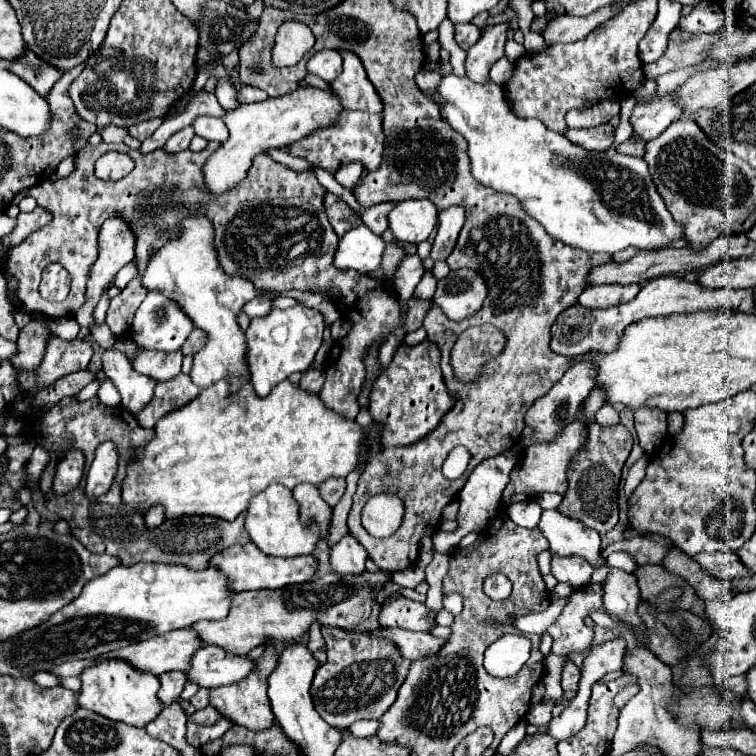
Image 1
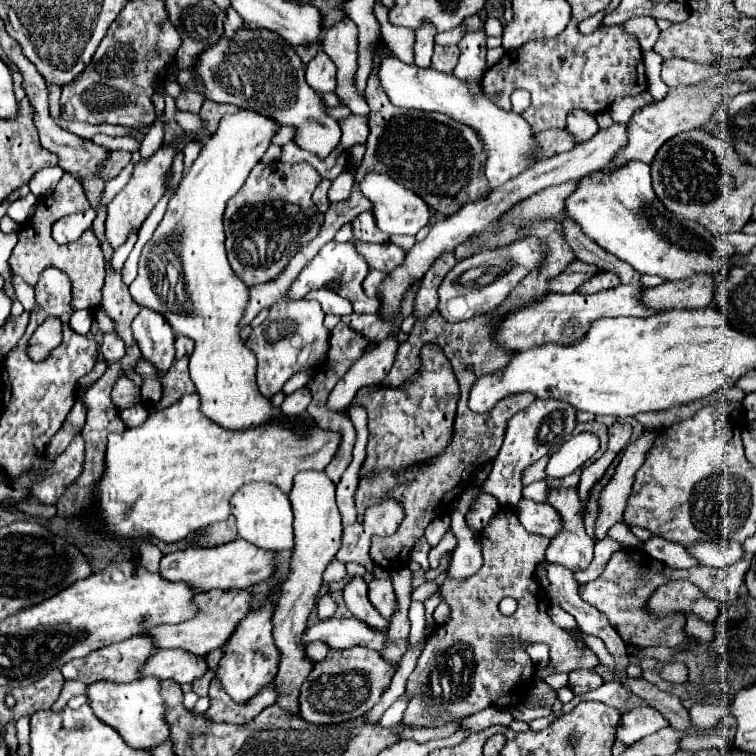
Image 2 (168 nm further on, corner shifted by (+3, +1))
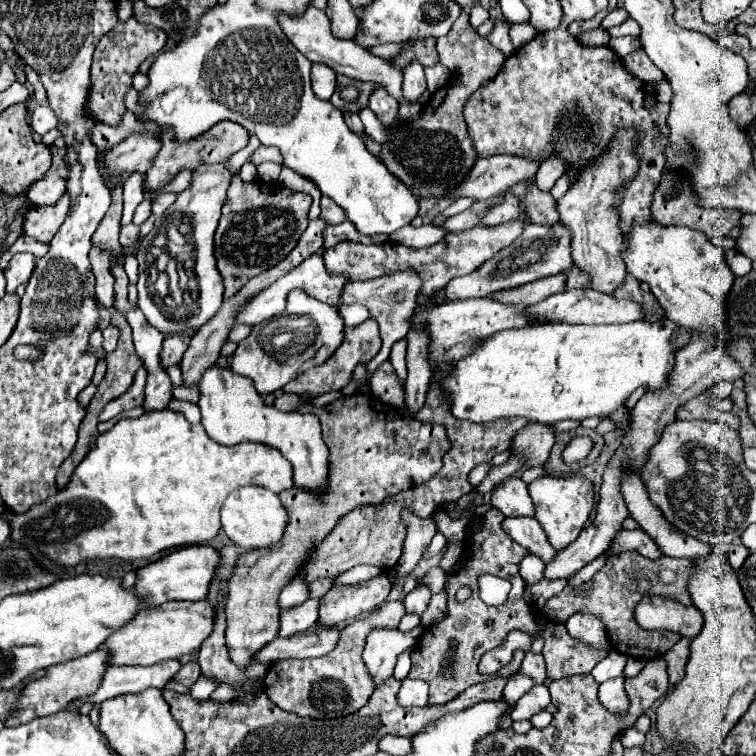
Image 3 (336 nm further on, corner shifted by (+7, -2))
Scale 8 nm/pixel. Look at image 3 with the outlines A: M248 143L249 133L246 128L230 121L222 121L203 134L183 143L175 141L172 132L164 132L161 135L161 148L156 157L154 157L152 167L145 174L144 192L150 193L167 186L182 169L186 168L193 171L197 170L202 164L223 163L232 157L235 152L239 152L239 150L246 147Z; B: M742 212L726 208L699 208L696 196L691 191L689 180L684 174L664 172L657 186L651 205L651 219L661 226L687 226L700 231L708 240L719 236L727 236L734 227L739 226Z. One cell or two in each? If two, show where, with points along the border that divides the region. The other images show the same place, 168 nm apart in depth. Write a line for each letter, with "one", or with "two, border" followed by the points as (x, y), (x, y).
A: one
B: one

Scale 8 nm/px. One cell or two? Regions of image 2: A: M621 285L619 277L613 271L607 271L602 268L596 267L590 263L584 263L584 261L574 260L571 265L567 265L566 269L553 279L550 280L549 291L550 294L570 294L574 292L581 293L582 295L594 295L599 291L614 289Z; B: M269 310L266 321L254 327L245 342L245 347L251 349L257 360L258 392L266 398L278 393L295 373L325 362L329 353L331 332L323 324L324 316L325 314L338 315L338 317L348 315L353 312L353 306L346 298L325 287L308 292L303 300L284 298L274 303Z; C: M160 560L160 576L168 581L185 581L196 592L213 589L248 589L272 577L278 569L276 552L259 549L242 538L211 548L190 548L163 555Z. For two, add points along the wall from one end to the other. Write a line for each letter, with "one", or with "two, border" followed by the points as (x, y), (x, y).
A: two, border (604, 271), (595, 273), (578, 291)
B: two, border (303, 300), (314, 299), (325, 313)
C: one

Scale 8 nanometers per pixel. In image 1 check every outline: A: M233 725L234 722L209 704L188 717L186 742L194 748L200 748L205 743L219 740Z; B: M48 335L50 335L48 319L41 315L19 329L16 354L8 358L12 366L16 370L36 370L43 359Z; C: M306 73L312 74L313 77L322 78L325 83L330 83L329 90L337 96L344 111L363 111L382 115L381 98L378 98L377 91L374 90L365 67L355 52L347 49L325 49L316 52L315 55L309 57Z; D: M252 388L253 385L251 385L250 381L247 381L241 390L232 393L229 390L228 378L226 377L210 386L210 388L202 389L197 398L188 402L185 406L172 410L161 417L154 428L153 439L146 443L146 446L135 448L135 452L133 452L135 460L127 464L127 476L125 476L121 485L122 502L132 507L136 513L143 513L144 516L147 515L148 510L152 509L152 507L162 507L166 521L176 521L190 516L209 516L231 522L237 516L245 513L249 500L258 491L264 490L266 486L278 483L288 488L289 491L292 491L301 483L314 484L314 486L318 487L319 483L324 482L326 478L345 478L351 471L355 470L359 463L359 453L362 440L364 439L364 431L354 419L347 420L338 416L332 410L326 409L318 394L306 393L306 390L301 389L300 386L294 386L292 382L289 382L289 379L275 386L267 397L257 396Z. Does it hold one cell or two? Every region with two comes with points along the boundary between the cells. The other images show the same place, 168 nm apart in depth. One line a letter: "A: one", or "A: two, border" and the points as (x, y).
A: two, border (221, 714), (210, 724), (188, 721)
B: one
C: two, border (338, 50), (341, 58), (341, 70), (330, 83)
D: one

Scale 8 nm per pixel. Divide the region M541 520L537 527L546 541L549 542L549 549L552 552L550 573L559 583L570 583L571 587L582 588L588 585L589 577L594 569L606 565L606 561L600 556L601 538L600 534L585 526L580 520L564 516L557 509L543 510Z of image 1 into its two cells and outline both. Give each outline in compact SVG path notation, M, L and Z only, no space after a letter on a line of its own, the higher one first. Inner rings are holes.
M557 509L543 510L537 527L546 541L552 554L561 556L581 556L586 558L597 569L606 565L600 556L600 534L585 526L580 520L564 516Z
M552 554L550 573L559 581L559 583L570 583L571 587L582 588L588 585L589 577L594 571L586 558L581 556L561 556Z

